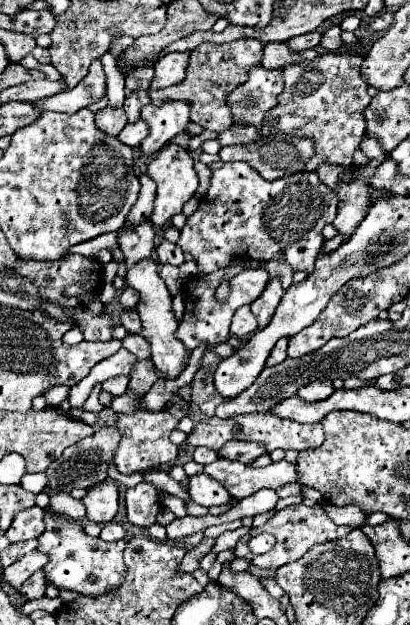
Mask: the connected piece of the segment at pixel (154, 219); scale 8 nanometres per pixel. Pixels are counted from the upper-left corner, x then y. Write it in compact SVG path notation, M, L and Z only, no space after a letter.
M169 143L165 145L147 165L147 171L145 171L157 185L157 193L155 193L155 209L153 209L153 215L149 217L149 221L157 227L161 225L167 225L171 221L171 217L175 213L179 213L183 209L183 205L193 197L197 185L199 185L199 177L193 169L193 157L191 157L191 151L189 149L183 149L175 143Z

